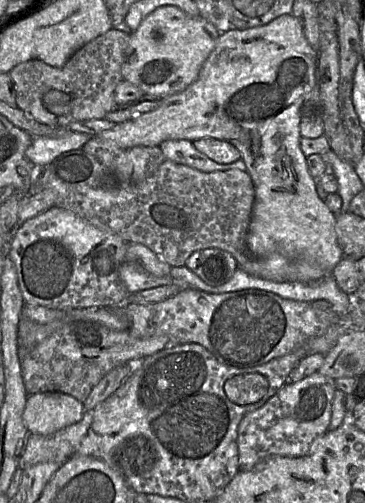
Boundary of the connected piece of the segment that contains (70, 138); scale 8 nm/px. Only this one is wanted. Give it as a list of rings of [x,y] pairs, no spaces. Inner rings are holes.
[[[59,129],[57,136],[34,137],[25,155],[35,167],[44,168],[65,152],[82,149],[92,135]]]

